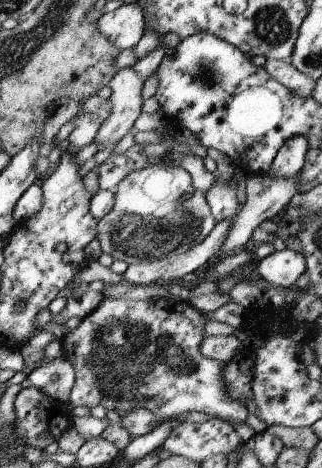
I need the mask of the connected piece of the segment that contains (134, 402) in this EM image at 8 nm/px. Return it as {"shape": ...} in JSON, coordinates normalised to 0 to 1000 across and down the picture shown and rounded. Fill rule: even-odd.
{"shape":[[[525,635],[469,637],[460,641],[394,641],[317,637],[304,656],[258,677],[236,703],[211,707],[189,720],[193,765],[205,765],[230,788],[230,823],[217,827],[211,878],[239,868],[317,868],[329,878],[357,876],[370,887],[407,874],[447,872],[494,895],[543,891],[571,880],[615,878],[658,893],[714,904],[758,904],[764,874],[702,844],[689,814],[689,788],[699,774],[646,767],[621,754],[615,737],[640,720],[640,688],[705,686],[727,694],[755,682],[758,658],[708,645],[665,665],[615,665],[581,641],[547,643]]]}

